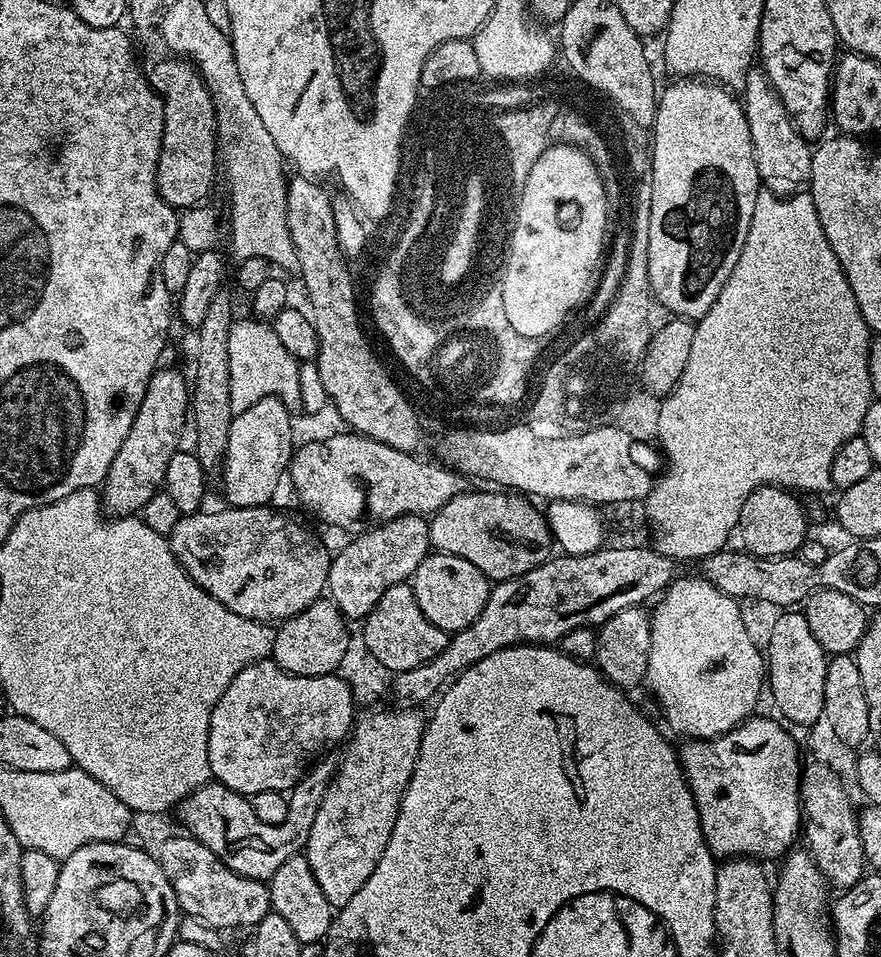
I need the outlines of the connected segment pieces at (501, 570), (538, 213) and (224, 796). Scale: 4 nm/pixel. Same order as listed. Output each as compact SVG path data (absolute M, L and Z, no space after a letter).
M465 490L450 498L450 502L431 513L428 538L435 551L466 558L489 581L499 582L526 574L526 570L544 563L553 555L554 541L545 513L541 509L539 512L531 499L508 490L492 491Z
M563 142L549 143L548 148L541 155L529 172L525 180L525 186L519 199L516 201L515 221L511 227L510 239L507 243L506 255L503 259L502 275L499 282L502 286L502 301L506 310L506 315L518 333L526 336L548 338L548 335L575 310L580 304L580 299L588 292L588 287L592 284L592 275L596 272L596 267L600 264L600 255L606 251L603 242L603 230L607 223L607 198L604 196L603 182L599 178L598 170L592 162L591 156L583 148L577 148L575 144L565 144Z
M317 759L305 771L303 780L291 789L286 818L280 824L261 822L258 814L254 814L249 797L230 790L219 782L209 782L198 787L179 803L181 820L179 823L181 825L184 823L188 827L185 828L187 835L214 850L214 854L218 854L218 858L230 870L251 880L267 882L278 870L278 866L282 866L286 858L297 855L310 838L310 826L314 826L314 814L318 814L324 791L338 767L335 759L319 760Z

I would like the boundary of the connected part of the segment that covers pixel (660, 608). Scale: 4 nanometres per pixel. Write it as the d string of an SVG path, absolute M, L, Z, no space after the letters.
M680 574L677 575L675 579L673 579L672 583L669 584L663 592L659 593L658 599L655 601L655 604L656 609L651 609L650 612L652 633L650 634L650 662L648 663L648 675L646 677L646 680L649 685L652 683L653 686L656 687L656 692L658 695L660 695L661 702L665 704L664 712L666 715L668 715L669 722L672 723L674 727L681 728L681 730L684 731L686 734L685 737L688 738L711 738L713 736L723 736L725 732L730 732L733 728L737 728L741 722L747 720L749 716L753 715L755 708L752 707L755 706L756 699L758 699L760 696L760 682L762 686L762 681L765 679L766 676L765 657L762 655L760 648L759 650L756 649L756 644L754 641L752 641L751 634L748 633L746 629L744 629L744 616L742 613L740 613L740 608L738 606L740 604L738 603L737 598L734 596L728 596L722 590L716 588L715 585L713 585L712 582L707 578L701 578L701 580L699 580L699 578L696 576L683 576L683 574Z

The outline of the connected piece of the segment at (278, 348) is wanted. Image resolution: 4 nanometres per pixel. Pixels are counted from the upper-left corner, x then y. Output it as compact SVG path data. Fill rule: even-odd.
M260 318L251 319L237 319L230 330L230 410L234 414L249 410L250 406L267 396L276 396L289 410L299 409L301 361L296 360L282 342L278 342L278 334L271 323Z

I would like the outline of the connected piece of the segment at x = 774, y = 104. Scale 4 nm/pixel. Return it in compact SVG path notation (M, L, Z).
M749 69L742 89L742 107L750 128L761 185L772 195L795 195L811 181L813 149L795 128L791 116L761 69Z

